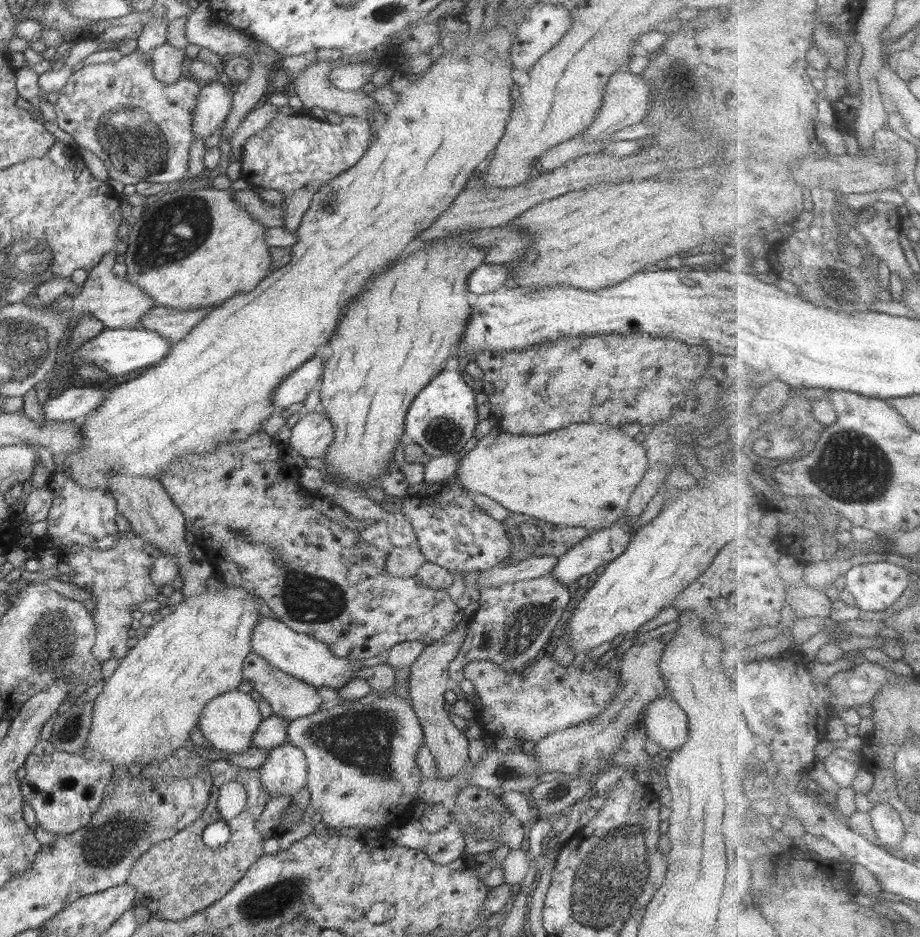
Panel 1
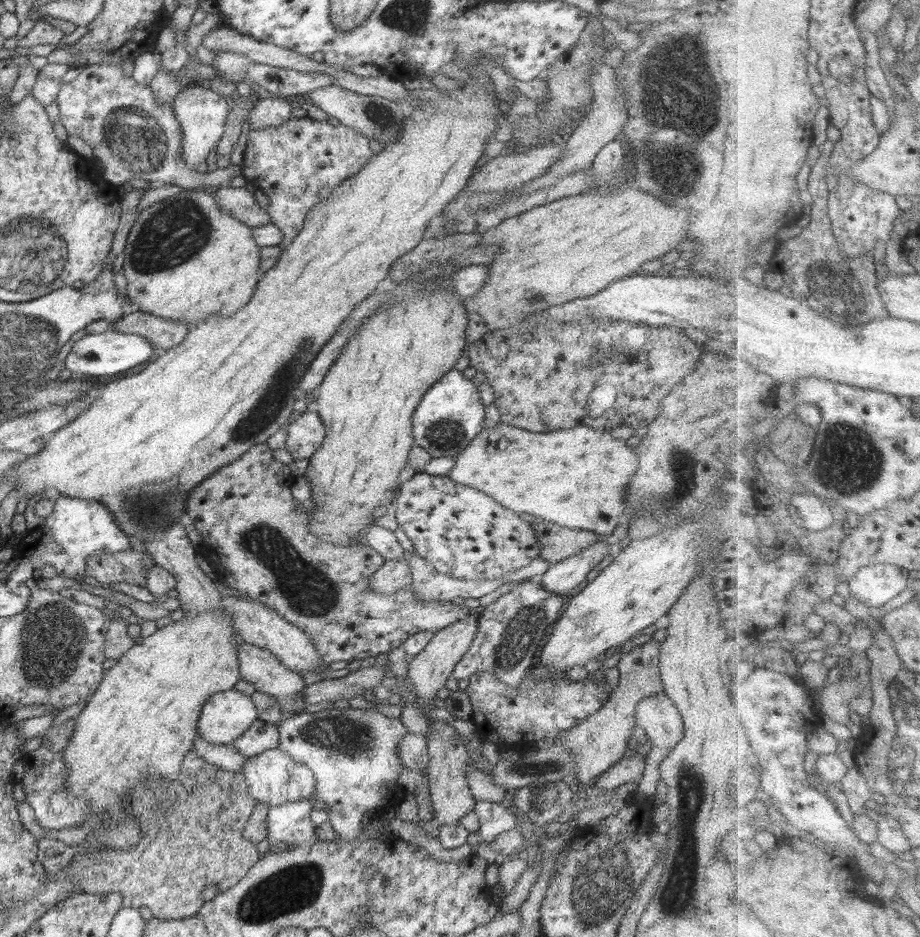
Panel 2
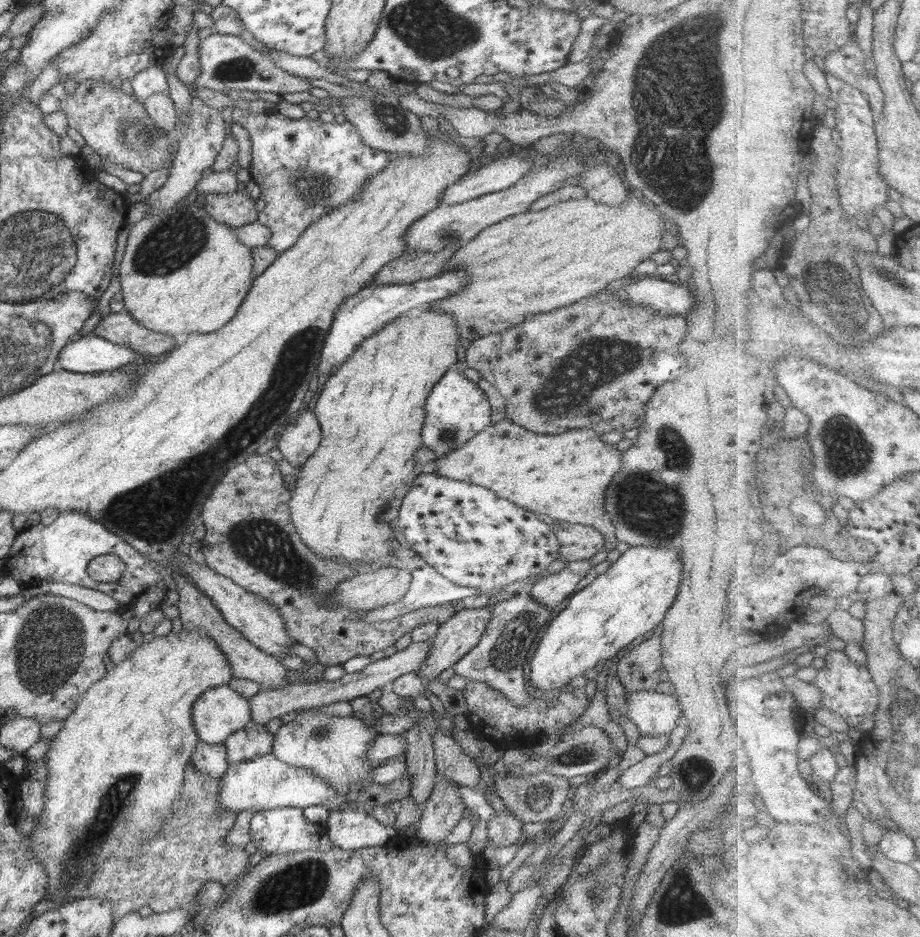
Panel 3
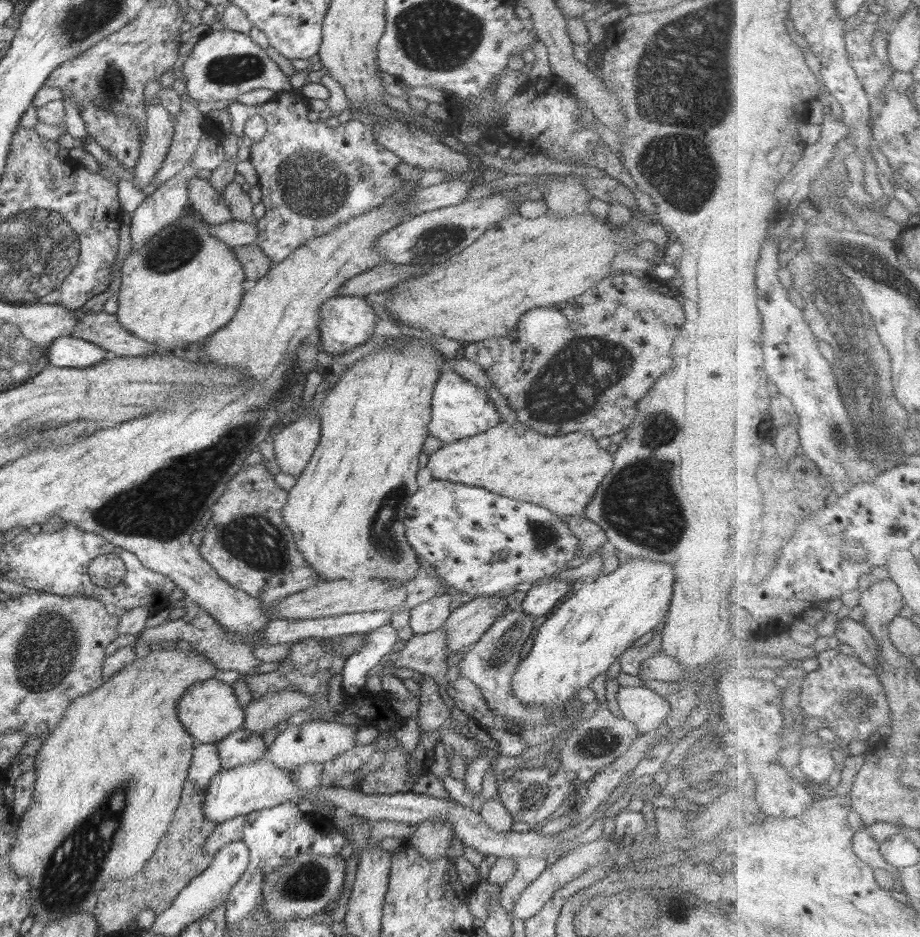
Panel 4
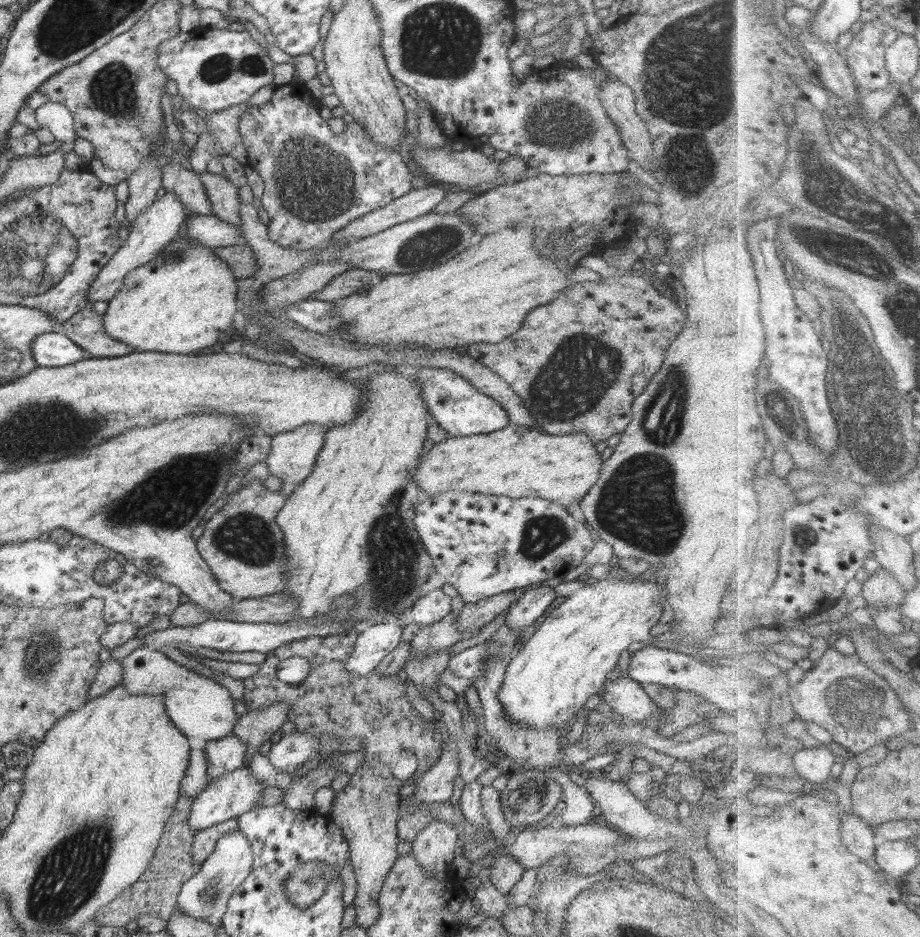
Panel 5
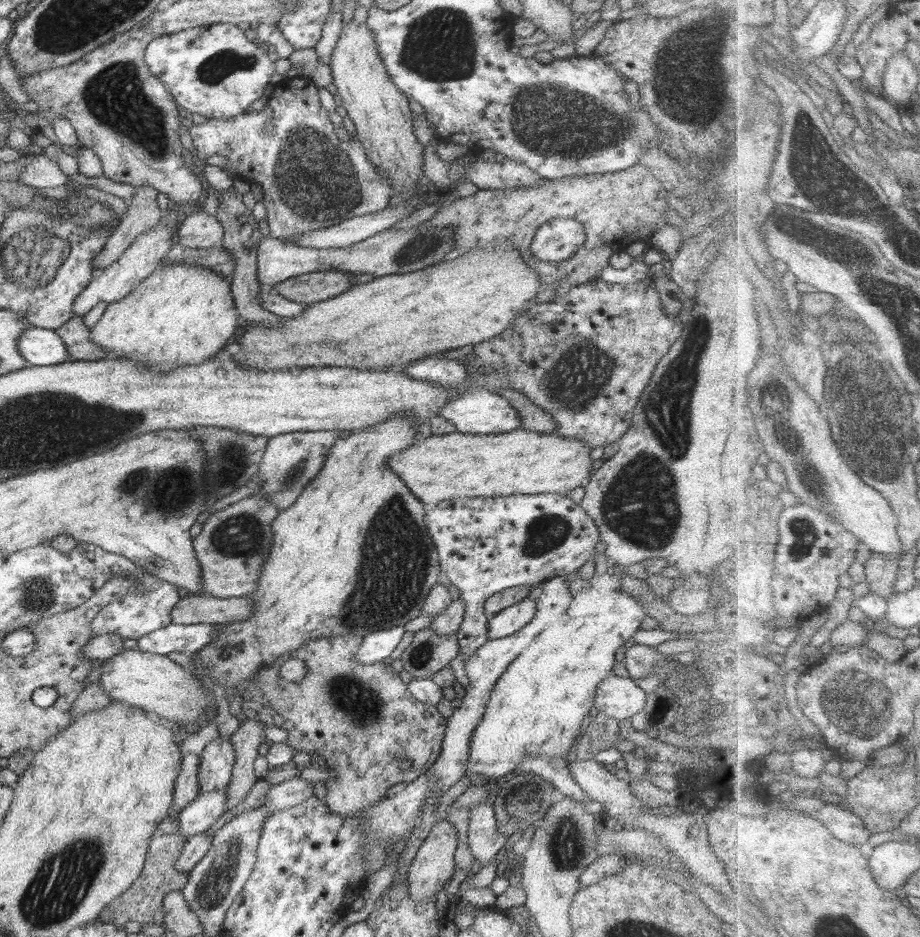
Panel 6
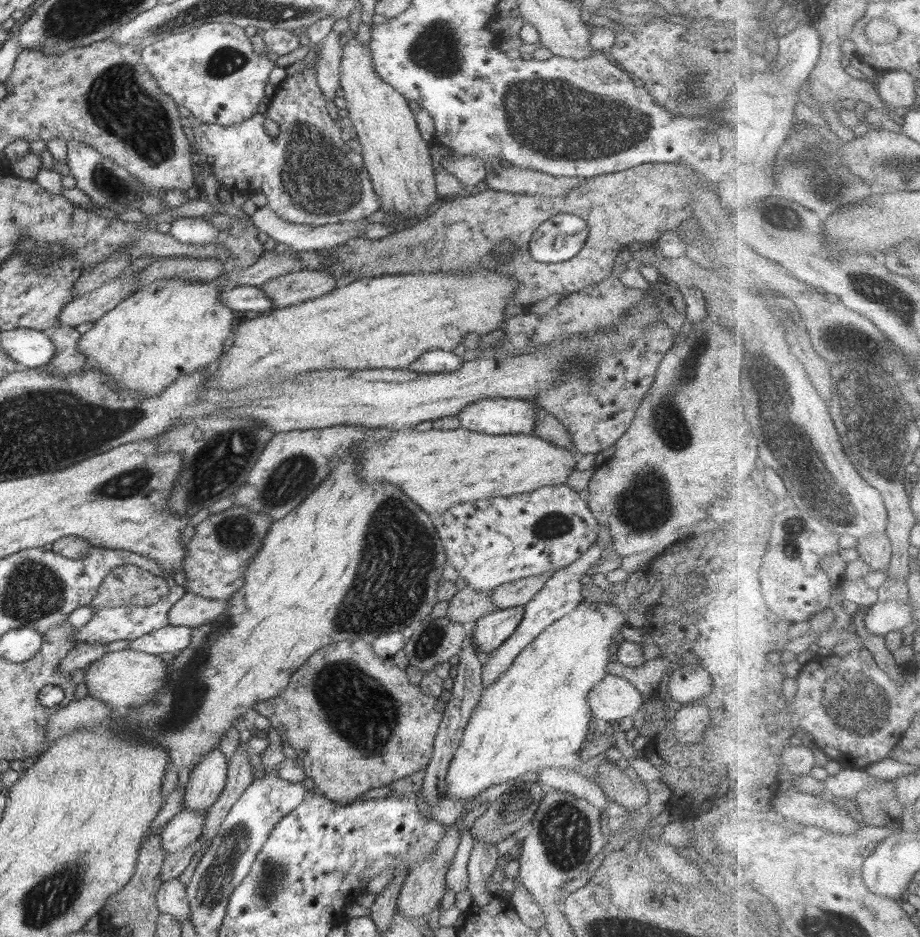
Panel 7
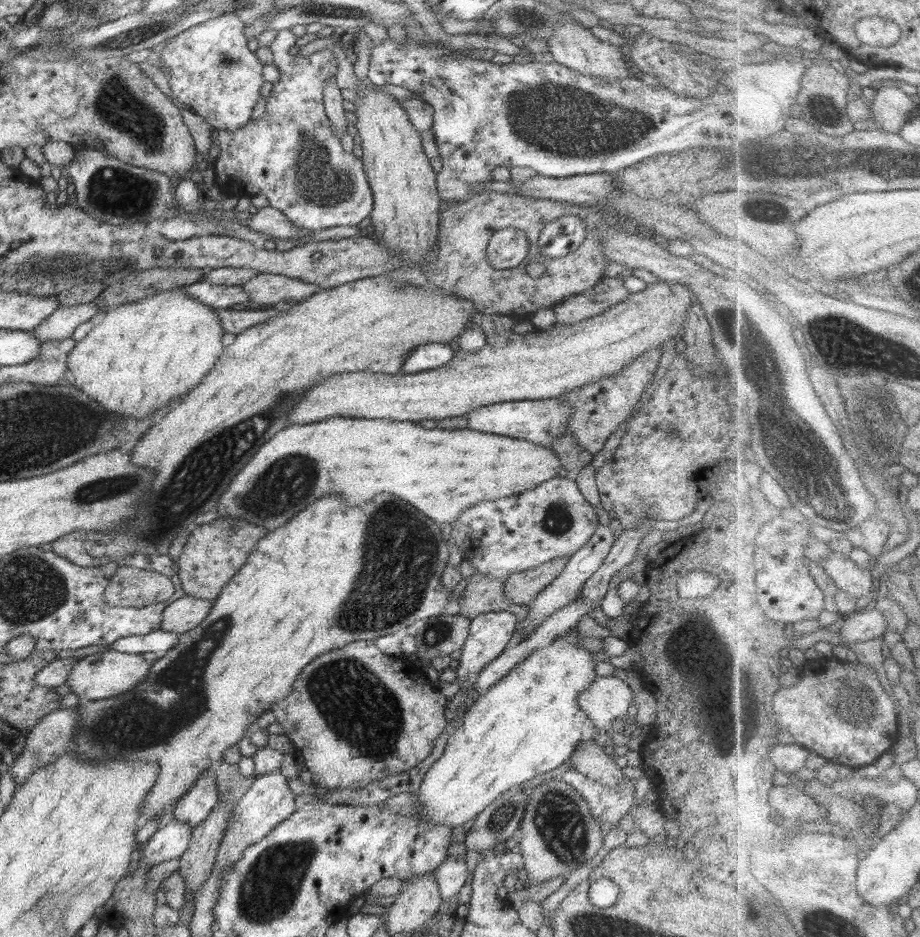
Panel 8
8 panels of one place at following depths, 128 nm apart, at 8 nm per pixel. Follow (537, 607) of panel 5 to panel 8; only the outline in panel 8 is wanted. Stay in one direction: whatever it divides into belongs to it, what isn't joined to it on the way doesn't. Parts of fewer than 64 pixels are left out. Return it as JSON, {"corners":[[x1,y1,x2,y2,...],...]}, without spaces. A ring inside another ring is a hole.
{"corners":[[508,611,488,612,470,621,469,635,462,645,458,669,458,680,470,673,478,674,493,661,515,636,518,618]]}

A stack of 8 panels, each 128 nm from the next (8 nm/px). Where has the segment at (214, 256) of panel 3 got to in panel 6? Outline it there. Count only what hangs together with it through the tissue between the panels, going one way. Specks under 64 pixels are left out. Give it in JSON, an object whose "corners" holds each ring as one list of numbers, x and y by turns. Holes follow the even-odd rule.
{"corners":[[161,265,142,280,131,295,106,308,101,320,91,329,90,340,110,352,110,360,133,360,147,368,159,368,161,372,169,372,177,366,203,364,224,348,236,330,237,309,230,282,224,278,224,275,198,265]]}

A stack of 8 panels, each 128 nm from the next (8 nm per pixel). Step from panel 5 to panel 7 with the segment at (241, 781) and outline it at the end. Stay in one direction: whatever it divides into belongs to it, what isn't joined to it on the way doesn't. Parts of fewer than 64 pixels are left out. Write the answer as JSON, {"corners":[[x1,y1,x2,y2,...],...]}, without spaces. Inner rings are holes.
{"corners":[[183,810,161,828,163,850,169,854,181,852,196,844,207,820,207,810]]}

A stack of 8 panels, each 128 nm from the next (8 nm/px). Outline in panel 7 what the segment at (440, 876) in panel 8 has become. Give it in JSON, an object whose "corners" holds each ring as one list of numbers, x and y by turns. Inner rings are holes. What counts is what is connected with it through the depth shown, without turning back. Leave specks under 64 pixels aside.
{"corners":[[484,803,479,807,475,807,472,812,467,814,463,820,464,830,460,835,460,843,448,868,447,872,447,886,454,892,464,892,468,889,469,884,469,857,473,850,473,843,475,842,474,835,470,833,470,828,475,824,475,821,482,817,486,810,488,810,489,804]]}

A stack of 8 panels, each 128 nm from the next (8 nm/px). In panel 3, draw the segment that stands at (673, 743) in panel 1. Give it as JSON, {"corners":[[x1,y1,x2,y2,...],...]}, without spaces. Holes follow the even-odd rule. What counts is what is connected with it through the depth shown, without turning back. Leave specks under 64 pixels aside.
{"corners":[[634,690,626,696,626,716,636,724,641,735,664,736,683,718,681,704,675,695,655,690]]}

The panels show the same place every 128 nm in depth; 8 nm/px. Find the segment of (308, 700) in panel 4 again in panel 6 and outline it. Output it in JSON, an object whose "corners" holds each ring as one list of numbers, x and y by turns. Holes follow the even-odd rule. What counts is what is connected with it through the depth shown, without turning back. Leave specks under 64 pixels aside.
{"corners":[[248,718,242,721,238,730,230,736,236,756,232,777,225,790,229,797,225,812,242,803,259,780,255,774,254,760,259,755,258,746,264,742,264,737,264,723]]}

